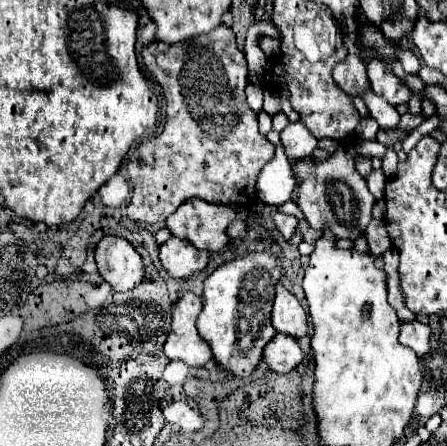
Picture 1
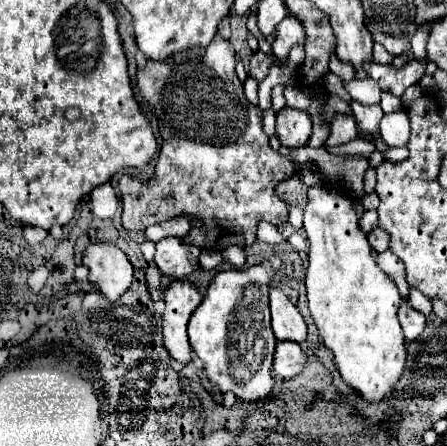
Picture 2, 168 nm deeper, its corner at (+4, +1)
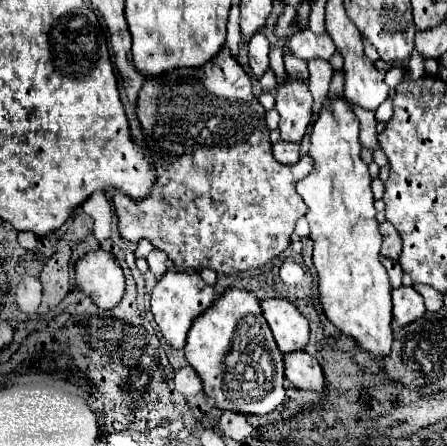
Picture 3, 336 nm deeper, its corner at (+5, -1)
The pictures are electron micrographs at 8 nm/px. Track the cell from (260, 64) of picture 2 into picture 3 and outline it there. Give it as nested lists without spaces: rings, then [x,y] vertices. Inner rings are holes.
[[[300,30],[300,32],[296,32],[292,36],[290,50],[298,58],[304,58],[304,60],[314,60],[314,58],[330,60],[330,56],[334,54],[336,46],[334,46],[332,38],[328,36],[328,32],[314,34],[312,30]]]

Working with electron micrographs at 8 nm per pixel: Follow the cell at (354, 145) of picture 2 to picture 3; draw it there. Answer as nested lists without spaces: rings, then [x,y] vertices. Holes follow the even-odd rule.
[[[224,46],[222,52],[218,54],[218,58],[214,62],[208,62],[204,66],[198,68],[180,68],[168,74],[162,74],[158,78],[146,78],[144,88],[140,90],[138,96],[138,106],[136,106],[136,114],[138,120],[142,124],[144,130],[144,140],[148,150],[154,156],[154,170],[156,170],[156,182],[150,190],[150,194],[140,200],[140,202],[130,202],[130,204],[118,204],[116,202],[116,216],[118,216],[118,232],[124,240],[138,244],[142,238],[146,238],[154,248],[162,250],[168,254],[168,258],[174,262],[176,272],[186,272],[186,270],[194,270],[200,272],[204,268],[210,268],[214,272],[222,272],[222,274],[236,274],[236,272],[246,272],[258,266],[268,264],[272,258],[276,258],[278,254],[282,254],[288,246],[290,246],[290,236],[294,232],[294,224],[298,218],[306,216],[306,204],[302,202],[302,198],[296,194],[296,184],[298,180],[302,180],[306,174],[310,174],[312,170],[312,158],[304,156],[298,164],[294,166],[284,166],[278,160],[272,158],[272,144],[270,144],[270,130],[266,126],[264,114],[266,110],[262,108],[262,104],[258,104],[258,100],[252,94],[252,84],[250,84],[250,76],[244,72],[244,68],[234,60],[234,56],[230,54],[230,48]]]

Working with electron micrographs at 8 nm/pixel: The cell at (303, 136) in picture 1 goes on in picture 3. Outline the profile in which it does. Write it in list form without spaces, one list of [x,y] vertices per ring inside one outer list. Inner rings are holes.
[[[288,74],[284,84],[276,88],[276,110],[280,112],[280,132],[286,142],[300,142],[312,116],[312,94],[306,82]]]

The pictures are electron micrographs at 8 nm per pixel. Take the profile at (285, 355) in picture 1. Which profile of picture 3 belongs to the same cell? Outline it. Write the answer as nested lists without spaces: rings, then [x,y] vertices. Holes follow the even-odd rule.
[[[290,352],[284,356],[286,366],[286,378],[294,384],[294,388],[300,390],[312,390],[312,392],[326,392],[326,380],[324,372],[314,356],[308,352]]]

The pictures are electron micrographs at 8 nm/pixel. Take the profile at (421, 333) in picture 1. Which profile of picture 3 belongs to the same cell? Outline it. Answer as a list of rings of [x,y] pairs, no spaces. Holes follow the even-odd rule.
[[[400,286],[392,290],[392,312],[398,326],[406,326],[426,312],[422,296],[412,286]]]

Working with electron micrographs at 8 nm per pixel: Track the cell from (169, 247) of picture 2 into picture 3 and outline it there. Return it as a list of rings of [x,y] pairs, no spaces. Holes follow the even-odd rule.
[[[156,248],[148,254],[146,262],[148,262],[150,272],[152,272],[156,278],[160,278],[160,276],[162,276],[164,272],[168,272],[170,268],[174,268],[174,264],[170,262],[170,258],[166,258],[166,254],[162,254],[162,250],[156,250]]]

